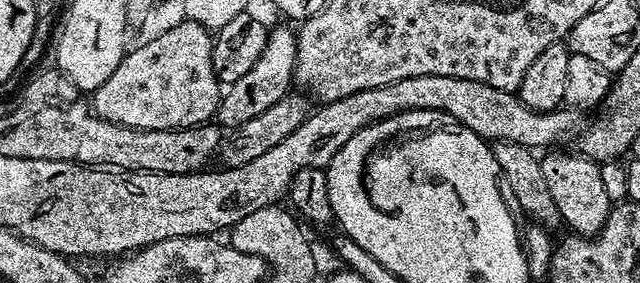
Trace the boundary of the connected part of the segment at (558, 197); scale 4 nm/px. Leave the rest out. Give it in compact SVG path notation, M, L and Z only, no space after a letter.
M555 150L547 154L552 156L542 157L549 194L553 194L553 202L557 202L557 210L561 214L563 224L571 227L568 229L574 235L594 238L606 226L613 207L613 201L609 194L605 194L605 186L601 183L599 164L574 151L573 153L559 151L563 150Z

